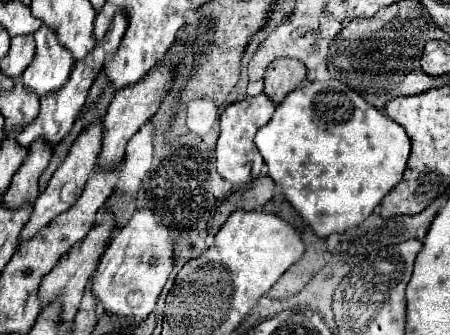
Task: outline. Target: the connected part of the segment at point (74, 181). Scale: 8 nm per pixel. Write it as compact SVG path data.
M92 124L88 126L76 140L76 144L70 148L70 154L68 158L62 162L62 166L54 172L54 176L50 178L48 182L48 188L38 196L38 200L34 202L34 208L32 208L32 216L30 220L26 222L26 226L22 228L20 232L20 242L26 242L30 240L36 232L40 232L48 222L52 222L58 214L62 214L64 210L72 208L74 202L78 200L78 196L82 194L84 190L84 184L88 182L90 174L94 172L94 164L96 164L96 156L98 156L98 150L100 150L100 138L102 138L102 124Z

